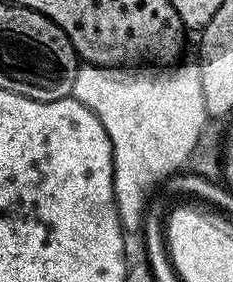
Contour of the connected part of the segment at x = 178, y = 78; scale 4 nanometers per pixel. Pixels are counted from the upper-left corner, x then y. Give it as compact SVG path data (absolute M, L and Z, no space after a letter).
M194 61L165 70L139 69L143 68L80 65L73 91L74 98L93 111L101 124L105 124L105 132L109 132L109 140L113 144L115 207L119 213L119 222L123 226L123 241L131 246L143 238L147 197L154 192L155 186L161 185L163 181L166 183L190 163L197 140L209 119L205 108L205 92L201 88L201 72Z

